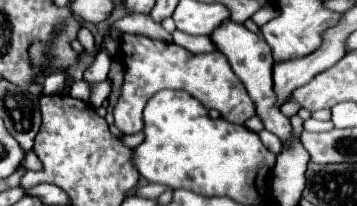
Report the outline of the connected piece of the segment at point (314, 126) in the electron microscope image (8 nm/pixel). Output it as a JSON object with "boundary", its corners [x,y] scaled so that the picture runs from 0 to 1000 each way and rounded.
{"boundary":[[[866,573],[866,583],[849,592],[849,631],[860,631],[860,641],[910,641],[910,631],[927,631],[927,621],[933,621],[927,583],[922,592],[894,592],[882,573]]]}

